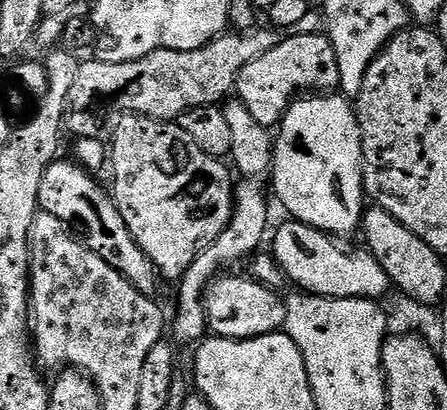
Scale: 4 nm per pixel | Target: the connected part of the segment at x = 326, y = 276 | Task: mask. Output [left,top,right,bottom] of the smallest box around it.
[271,219,390,299]

